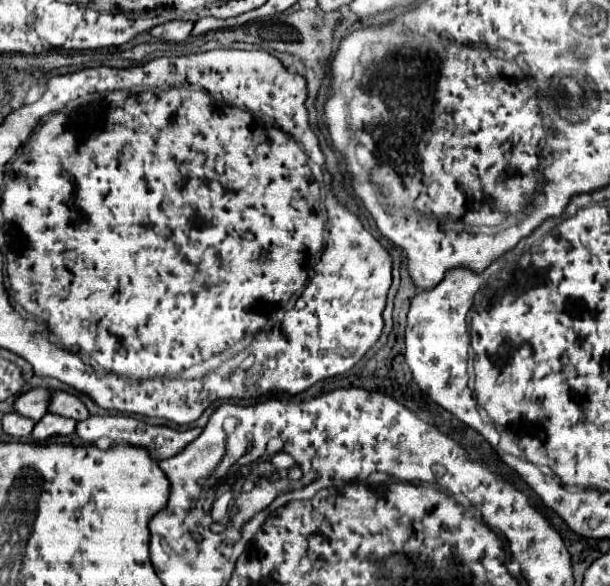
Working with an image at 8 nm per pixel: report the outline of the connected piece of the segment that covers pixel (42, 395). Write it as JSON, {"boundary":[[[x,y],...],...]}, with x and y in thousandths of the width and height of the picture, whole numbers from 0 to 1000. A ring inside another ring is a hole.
{"boundary":[[[74,659],[51,662],[25,683],[25,703],[64,720],[70,706],[77,706],[80,683],[84,683],[84,662],[74,662]]]}

